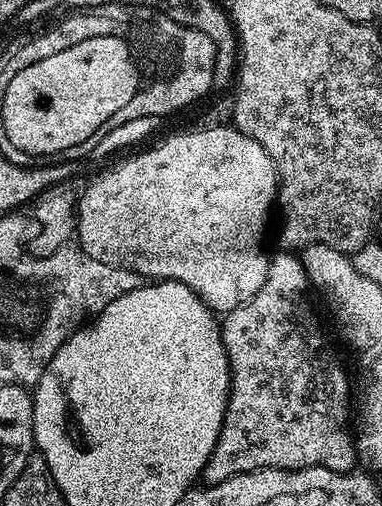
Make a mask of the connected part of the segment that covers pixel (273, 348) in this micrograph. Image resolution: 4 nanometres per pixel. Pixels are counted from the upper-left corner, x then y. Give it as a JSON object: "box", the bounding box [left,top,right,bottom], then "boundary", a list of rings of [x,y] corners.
{"box":[204,251,355,485],"boundary":[[[278,251],[278,254],[275,252],[271,256],[264,287],[260,287],[260,291],[256,291],[256,295],[252,295],[252,299],[248,299],[248,303],[236,307],[231,313],[225,314],[221,318],[222,342],[226,348],[226,357],[230,360],[230,398],[226,404],[226,418],[222,420],[222,430],[218,436],[218,442],[204,470],[205,480],[209,484],[215,485],[221,481],[227,481],[229,477],[235,477],[238,473],[251,473],[257,469],[307,469],[313,465],[319,465],[337,473],[349,473],[355,468],[354,437],[351,426],[350,429],[346,426],[349,421],[350,424],[352,421],[350,381],[346,378],[345,367],[338,362],[333,347],[326,342],[326,337],[322,334],[321,327],[318,326],[318,317],[314,314],[313,307],[310,306],[310,293],[312,294],[312,286],[302,266],[301,256],[290,251]]]}

